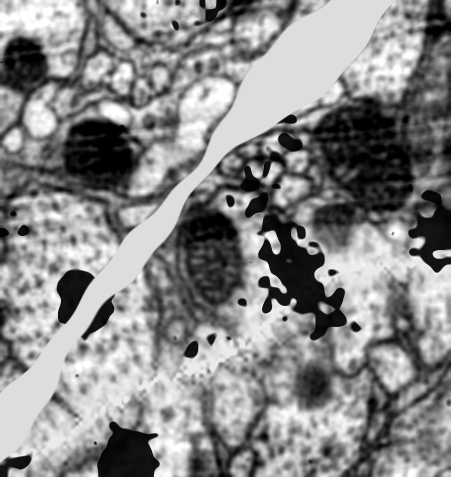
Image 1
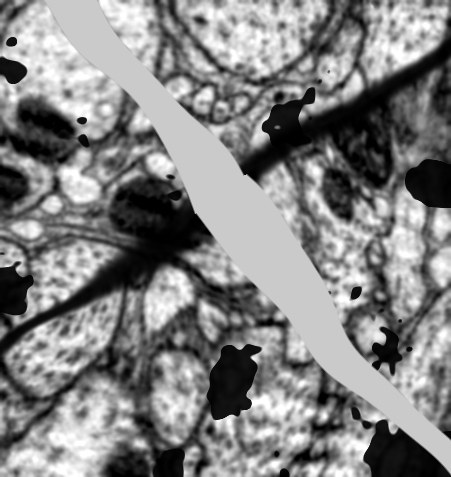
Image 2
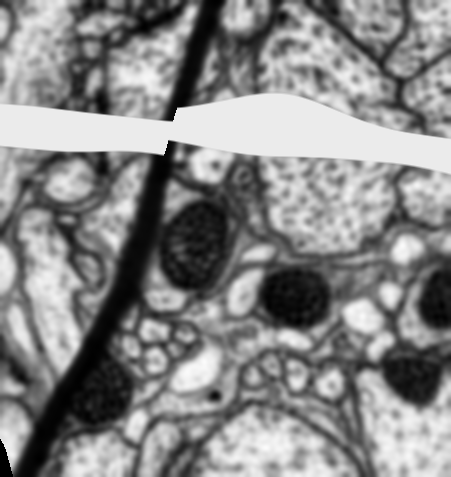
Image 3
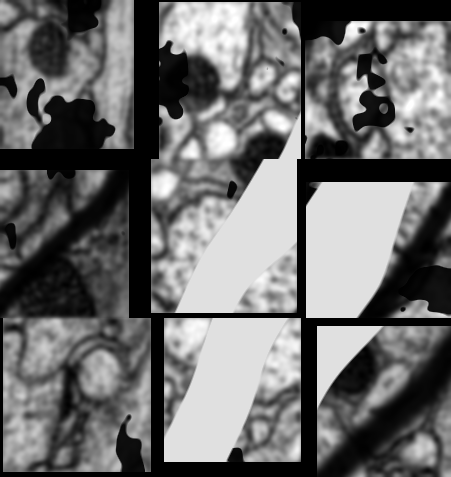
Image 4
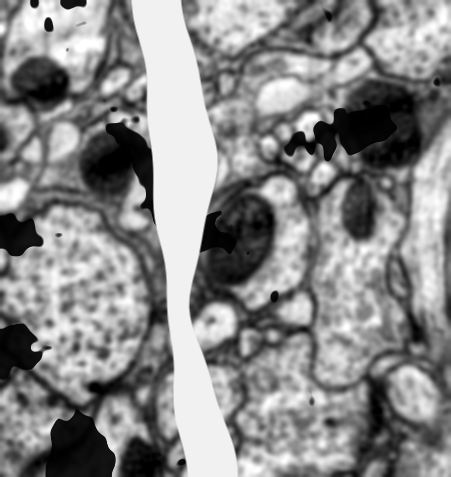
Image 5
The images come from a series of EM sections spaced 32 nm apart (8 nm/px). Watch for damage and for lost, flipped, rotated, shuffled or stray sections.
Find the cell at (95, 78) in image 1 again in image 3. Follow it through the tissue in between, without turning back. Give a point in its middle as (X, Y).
(329, 384)

